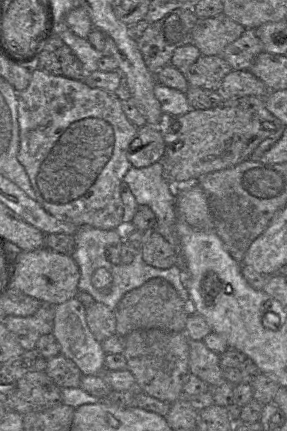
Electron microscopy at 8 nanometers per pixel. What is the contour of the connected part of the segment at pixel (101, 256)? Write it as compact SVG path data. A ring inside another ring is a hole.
M121 223L118 227L111 230L79 227L74 234L74 239L75 250L72 253L72 258L76 261L80 270L78 291L89 293L96 302L106 305L111 311L114 312L125 293L143 286L153 278L166 280L184 302L189 300L189 294L186 289L186 269L181 271L180 267L176 264L167 269L155 268L147 264L143 260L142 255L134 255L131 263L120 265L113 264L106 258L105 250L108 246L124 241L125 224ZM121 228L123 229L120 230Z

